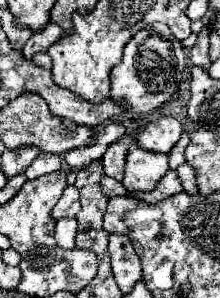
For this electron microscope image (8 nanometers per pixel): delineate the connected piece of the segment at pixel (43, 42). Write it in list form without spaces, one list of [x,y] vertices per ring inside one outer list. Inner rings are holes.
[[[49,22],[45,28],[35,30],[33,36],[27,40],[27,44],[23,46],[23,56],[29,60],[35,52],[47,52],[47,48],[51,44],[55,44],[61,38],[61,34],[63,34],[63,30],[55,22]]]

